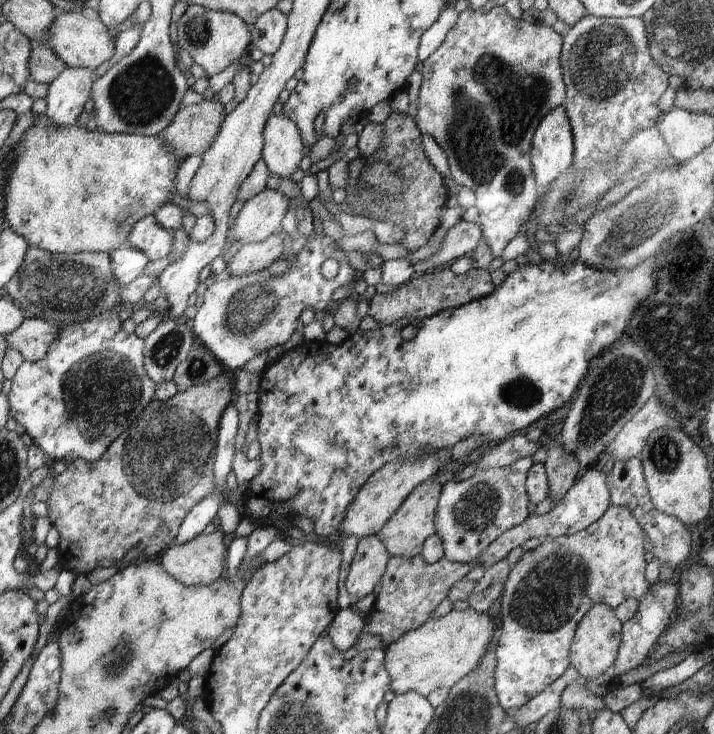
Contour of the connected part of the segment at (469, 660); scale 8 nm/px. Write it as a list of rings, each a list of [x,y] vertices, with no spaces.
[[[453,609],[445,616],[426,620],[422,626],[402,634],[387,646],[384,666],[390,677],[390,690],[395,695],[414,691],[427,697],[437,688],[449,689],[480,664],[496,632],[499,628],[494,618],[472,609]]]

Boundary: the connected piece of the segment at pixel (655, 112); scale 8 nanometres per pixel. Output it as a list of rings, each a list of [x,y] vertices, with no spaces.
[[[586,15],[564,33],[564,44],[560,54],[563,70],[566,100],[562,105],[570,119],[570,130],[574,136],[574,160],[569,171],[577,177],[593,176],[595,169],[610,172],[618,166],[618,156],[622,146],[638,132],[652,128],[663,112],[658,108],[658,100],[668,88],[669,74],[664,72],[652,58],[648,46],[648,36],[642,17],[595,17]]]

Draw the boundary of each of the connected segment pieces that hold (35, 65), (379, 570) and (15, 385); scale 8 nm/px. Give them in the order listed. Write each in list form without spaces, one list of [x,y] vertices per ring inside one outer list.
[[[47,45],[32,48],[28,58],[30,80],[50,84],[67,66]]]
[[[377,536],[359,540],[345,581],[352,601],[360,600],[372,593],[386,572],[388,560],[390,554]]]
[[[110,310],[106,312],[100,312],[100,314],[94,314],[90,316],[88,320],[84,322],[76,322],[75,324],[66,324],[60,327],[58,332],[58,338],[50,344],[50,350],[48,354],[38,362],[24,361],[22,366],[18,368],[18,372],[12,378],[11,390],[8,394],[8,404],[10,405],[10,416],[16,420],[28,436],[32,438],[33,443],[36,446],[40,446],[46,454],[48,454],[51,463],[59,460],[69,460],[82,458],[86,462],[96,462],[100,460],[100,457],[106,452],[106,449],[113,440],[116,440],[135,420],[135,418],[150,404],[150,401],[154,399],[155,384],[148,378],[146,370],[144,368],[144,343],[145,340],[138,337],[136,333],[127,324],[123,324],[116,310]]]

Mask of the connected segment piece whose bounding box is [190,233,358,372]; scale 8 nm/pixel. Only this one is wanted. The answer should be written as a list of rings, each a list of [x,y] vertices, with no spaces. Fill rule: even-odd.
[[[320,233],[307,239],[308,244],[296,255],[296,264],[289,266],[283,276],[270,276],[267,270],[246,276],[224,275],[196,300],[196,316],[190,321],[192,330],[226,371],[243,369],[258,354],[286,344],[297,330],[302,310],[325,310],[340,286],[356,280],[358,273],[348,262],[346,252],[338,248],[337,240]],[[330,258],[338,261],[339,271],[334,278],[326,279],[320,273],[320,266]]]

